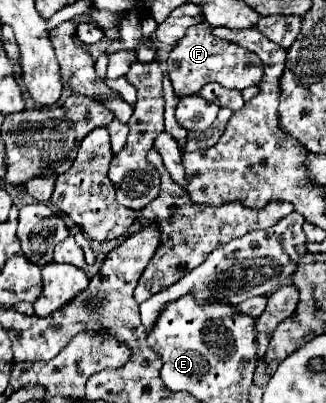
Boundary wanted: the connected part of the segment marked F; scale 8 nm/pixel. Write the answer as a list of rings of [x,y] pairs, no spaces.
[[[201,21],[199,25],[187,29],[185,37],[173,47],[167,59],[167,75],[171,79],[173,91],[177,97],[187,97],[199,93],[199,89],[211,81],[227,87],[227,89],[245,89],[257,85],[263,77],[263,67],[255,53],[227,41],[219,39],[211,33],[211,25]]]

